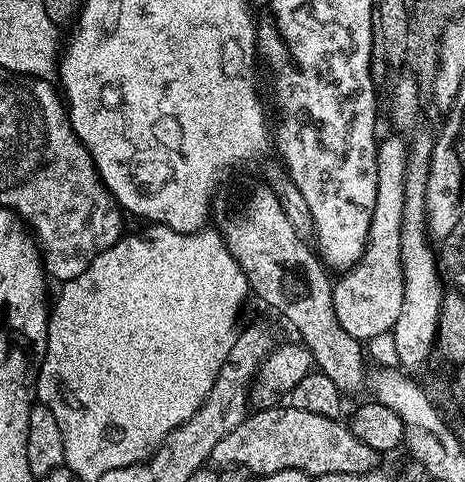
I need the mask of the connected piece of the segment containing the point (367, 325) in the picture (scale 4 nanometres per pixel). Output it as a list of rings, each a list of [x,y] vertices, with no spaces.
[[[392,135],[386,141],[380,142],[377,147],[377,186],[375,187],[375,211],[371,211],[371,231],[367,235],[367,243],[363,255],[359,259],[359,263],[353,269],[342,272],[341,278],[333,281],[333,306],[335,307],[335,319],[339,321],[339,327],[343,327],[343,331],[347,331],[347,335],[351,335],[356,341],[368,343],[376,337],[392,334],[395,323],[399,319],[399,311],[403,311],[403,267],[401,266],[401,228],[403,227],[403,199],[405,198],[405,180],[407,179],[407,163],[409,162],[409,146],[406,138],[401,135]]]

